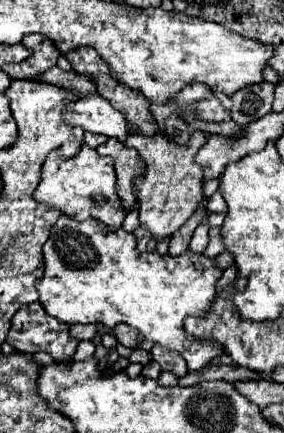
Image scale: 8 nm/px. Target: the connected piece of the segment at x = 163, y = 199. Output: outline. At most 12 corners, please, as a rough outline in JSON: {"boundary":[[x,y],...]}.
{"boundary":[[128,135],[146,161],[134,181],[140,223],[156,239],[178,231],[204,199],[206,143]]}

